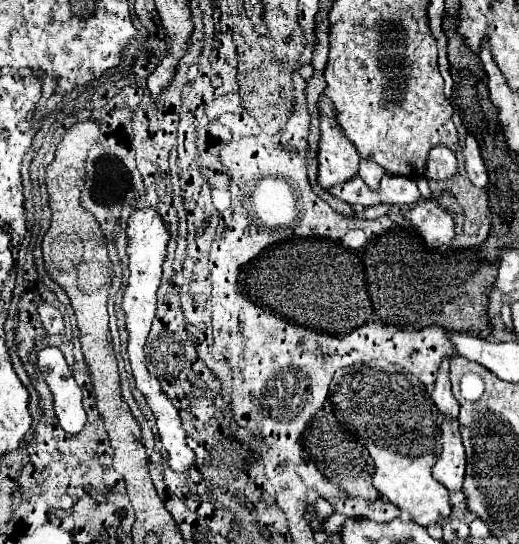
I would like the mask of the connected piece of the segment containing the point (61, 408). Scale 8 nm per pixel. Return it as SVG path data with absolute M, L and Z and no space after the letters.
M58 347L42 349L38 353L38 369L54 395L54 411L60 427L68 435L78 435L88 419L82 405L82 389L74 381L62 351Z

